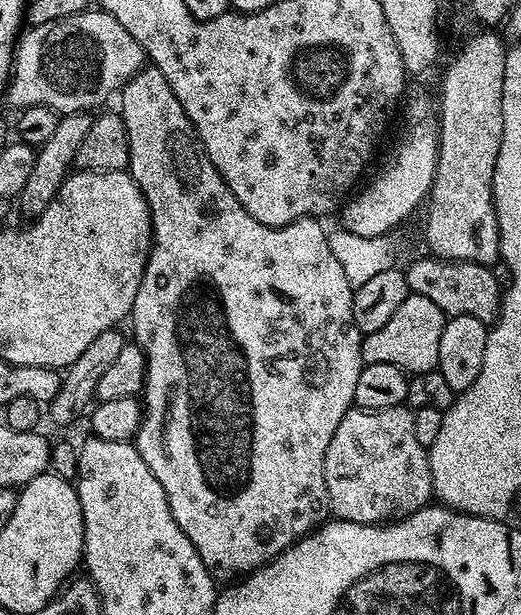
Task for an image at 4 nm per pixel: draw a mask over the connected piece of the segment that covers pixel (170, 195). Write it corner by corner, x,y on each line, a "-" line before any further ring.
146,66
133,73
119,89
121,108
119,115
129,139
129,167
127,169
139,190
145,196
149,217
153,223
153,242
149,249
147,266
135,294
131,313
133,320
132,339
145,351
145,385
143,387
143,411
141,425
135,443
143,462
147,462
151,474
159,478
163,494
171,506
179,530
191,538
191,546
203,558
203,566
218,581
232,581
256,572
285,549
296,544
302,536
309,535
318,526
326,523
329,511
329,495
325,481
325,455
343,414
354,407
355,382
363,367
361,341
363,334
353,321
353,294
355,289
347,282
335,254
331,254
329,232
317,218
296,220
282,228
272,228
247,214
231,194
225,179
215,170
211,158
207,158
204,146
193,131
193,123
187,118
179,98
167,86
167,78
158,68

